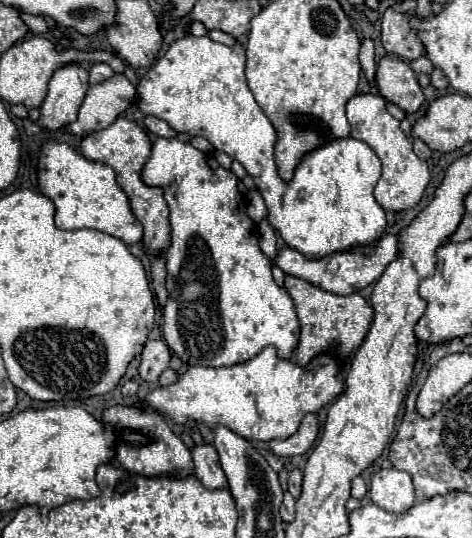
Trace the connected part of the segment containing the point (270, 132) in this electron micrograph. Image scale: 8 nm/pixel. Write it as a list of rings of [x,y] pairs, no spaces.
[[[184,36],[176,40],[166,54],[140,78],[138,84],[138,108],[144,114],[156,116],[168,122],[176,132],[188,132],[192,136],[206,138],[216,150],[226,152],[232,160],[238,160],[246,172],[254,178],[258,192],[262,194],[268,208],[268,222],[272,228],[280,232],[284,242],[304,254],[306,258],[322,258],[332,252],[342,252],[352,246],[374,244],[384,228],[386,216],[384,210],[372,196],[372,190],[380,178],[380,158],[376,152],[362,140],[356,138],[330,138],[322,142],[318,148],[306,152],[298,166],[294,168],[294,176],[290,182],[284,182],[278,174],[278,166],[274,160],[274,144],[276,144],[276,128],[268,120],[268,116],[256,104],[244,76],[246,68],[246,50],[242,42],[234,46],[226,46],[210,40],[208,36]]]

